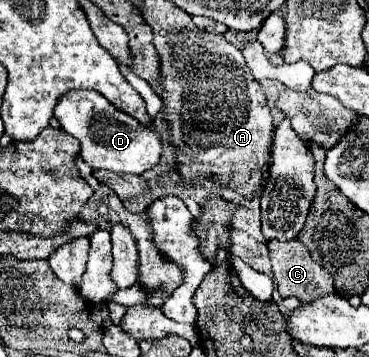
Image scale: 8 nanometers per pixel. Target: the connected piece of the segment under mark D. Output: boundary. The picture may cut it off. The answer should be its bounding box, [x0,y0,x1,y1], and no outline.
[53,90,161,174]

